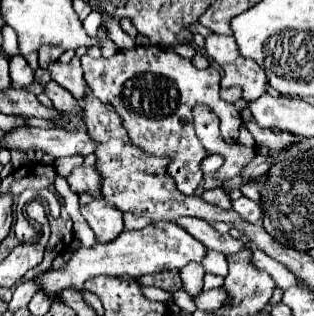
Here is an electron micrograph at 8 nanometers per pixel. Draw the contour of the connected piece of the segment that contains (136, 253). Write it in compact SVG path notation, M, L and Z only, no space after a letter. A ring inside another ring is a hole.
M151 223L141 231L121 231L113 241L109 241L109 245L95 245L91 249L81 247L79 251L73 253L65 269L43 271L37 275L37 281L41 283L43 291L59 293L65 287L83 289L83 283L95 275L111 275L111 277L129 275L137 279L141 275L149 275L165 269L183 269L191 261L201 263L205 255L207 255L207 247L177 223Z

